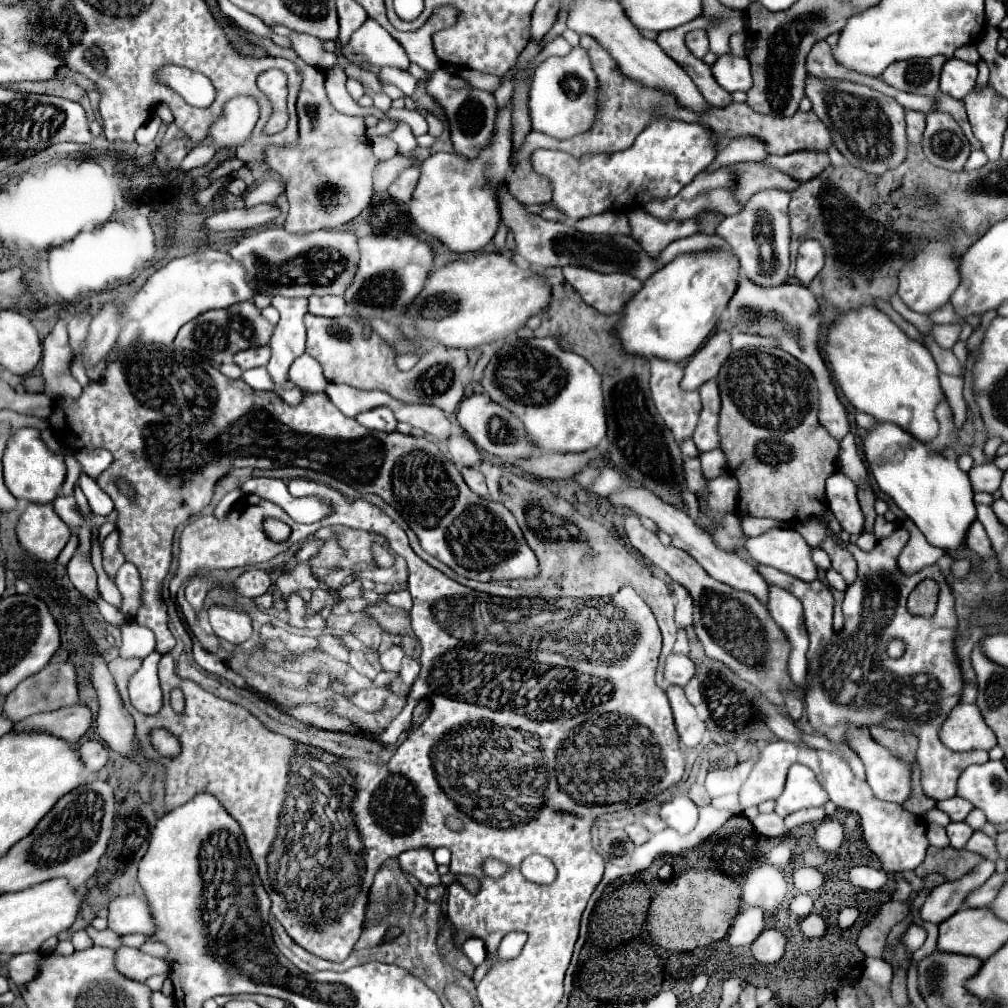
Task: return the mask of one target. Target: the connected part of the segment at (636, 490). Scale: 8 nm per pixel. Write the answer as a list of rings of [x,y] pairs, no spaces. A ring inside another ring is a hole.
[[[630,487],[630,489],[626,489],[626,491],[620,491],[620,493],[616,493],[616,495],[610,495],[608,501],[610,501],[612,505],[630,507],[630,509],[632,509],[634,513],[638,513],[638,515],[650,517],[664,533],[668,533],[668,535],[672,537],[672,543],[674,543],[676,547],[684,549],[686,553],[690,553],[690,555],[704,567],[704,571],[706,571],[710,577],[714,577],[714,579],[718,579],[718,581],[722,581],[722,583],[726,583],[726,585],[732,585],[734,589],[748,591],[748,593],[756,595],[764,605],[768,603],[768,583],[762,579],[762,575],[758,573],[758,569],[756,569],[752,563],[748,563],[746,559],[742,559],[740,555],[736,555],[736,553],[726,553],[724,549],[718,549],[718,545],[714,545],[714,539],[710,537],[710,533],[704,531],[704,529],[700,529],[700,527],[688,517],[686,511],[676,509],[674,505],[662,501],[660,497],[654,497],[654,493],[650,493],[650,491],[642,489],[642,487]]]

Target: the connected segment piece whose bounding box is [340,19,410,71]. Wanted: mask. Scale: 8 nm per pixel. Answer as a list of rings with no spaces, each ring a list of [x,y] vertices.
[[[374,19],[364,21],[364,25],[350,37],[348,45],[342,45],[340,55],[356,65],[372,65],[372,67],[396,67],[408,71],[410,59],[406,51],[390,33],[378,25]]]

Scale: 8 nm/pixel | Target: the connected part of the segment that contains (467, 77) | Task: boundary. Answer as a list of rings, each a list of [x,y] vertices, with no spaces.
[[[460,69],[458,71],[458,77],[462,77],[470,87],[482,89],[482,91],[488,91],[488,93],[494,93],[502,85],[502,79],[500,77],[484,75],[484,73],[472,71],[472,69]]]

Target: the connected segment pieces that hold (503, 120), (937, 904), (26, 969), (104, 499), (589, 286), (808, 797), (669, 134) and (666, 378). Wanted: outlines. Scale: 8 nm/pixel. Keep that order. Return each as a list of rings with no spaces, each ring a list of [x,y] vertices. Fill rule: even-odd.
[[[512,105],[498,111],[492,143],[480,153],[478,159],[470,161],[458,155],[444,157],[444,153],[434,153],[420,165],[418,185],[412,193],[412,199],[408,201],[410,217],[422,231],[426,231],[430,237],[436,237],[456,253],[484,249],[500,225],[500,207],[490,179],[502,179],[510,173],[510,127]]]
[[[986,859],[980,865],[976,865],[962,879],[958,879],[958,881],[946,881],[944,885],[936,887],[928,895],[926,903],[920,907],[920,919],[924,923],[940,925],[948,917],[952,917],[958,909],[962,909],[962,905],[964,905],[966,897],[970,895],[970,891],[982,887],[992,873],[994,873],[994,861]]]
[[[38,951],[14,955],[14,957],[6,963],[6,967],[8,967],[8,977],[10,977],[16,985],[22,985],[22,983],[30,981],[30,977],[34,977],[36,971],[38,971],[38,961],[40,961],[40,953],[38,953]]]
[[[82,473],[82,477],[80,477],[78,483],[80,483],[80,489],[84,491],[84,495],[86,495],[88,503],[90,503],[90,509],[92,509],[96,515],[106,517],[106,515],[112,513],[114,503],[112,503],[110,497],[108,497],[100,487],[98,487],[98,483],[96,483],[94,479],[90,479],[88,475]]]
[[[572,265],[562,271],[580,297],[606,315],[620,313],[624,303],[642,287],[642,283],[628,273],[594,273],[592,269],[578,269]]]
[[[792,765],[788,771],[784,793],[776,801],[776,813],[786,817],[798,809],[820,807],[828,801],[828,793],[818,783],[814,771],[806,765]]]
[[[660,115],[650,119],[650,125],[626,151],[574,159],[562,151],[538,149],[532,155],[532,163],[538,173],[550,179],[554,187],[552,201],[558,209],[572,221],[578,221],[588,215],[617,210],[620,205],[643,205],[656,197],[674,197],[716,159],[716,153],[716,141],[712,139],[710,129]]]
[[[650,359],[650,365],[652,365],[652,379],[650,379],[650,387],[652,387],[652,399],[654,399],[654,405],[658,409],[658,413],[662,415],[664,423],[668,425],[668,429],[674,433],[676,441],[684,441],[688,437],[692,437],[694,429],[696,429],[696,423],[698,423],[698,415],[700,415],[700,395],[696,391],[684,391],[680,387],[680,381],[682,381],[682,373],[684,373],[684,367],[682,363],[674,363],[674,361],[662,361],[662,359]]]

